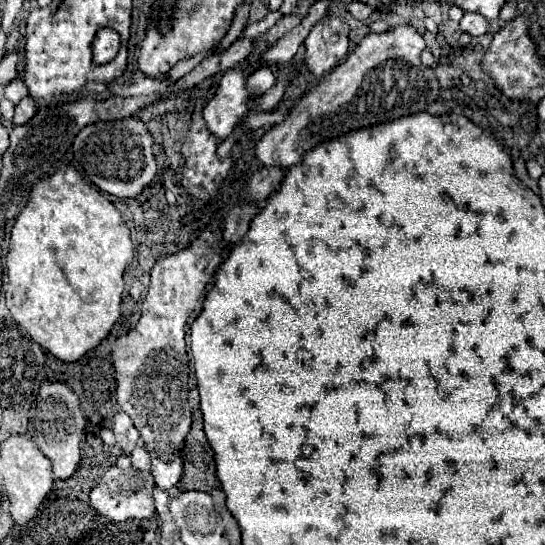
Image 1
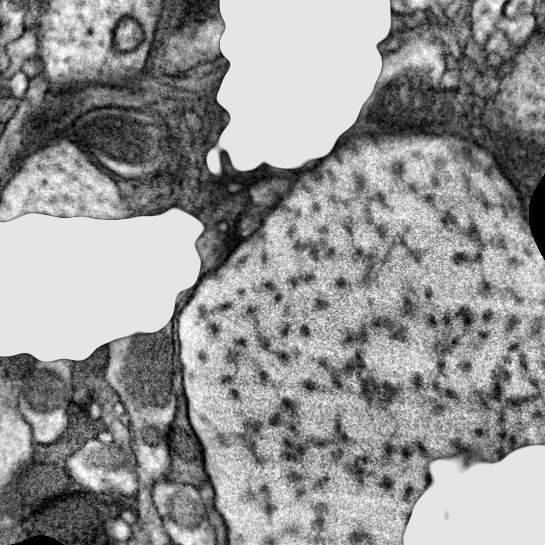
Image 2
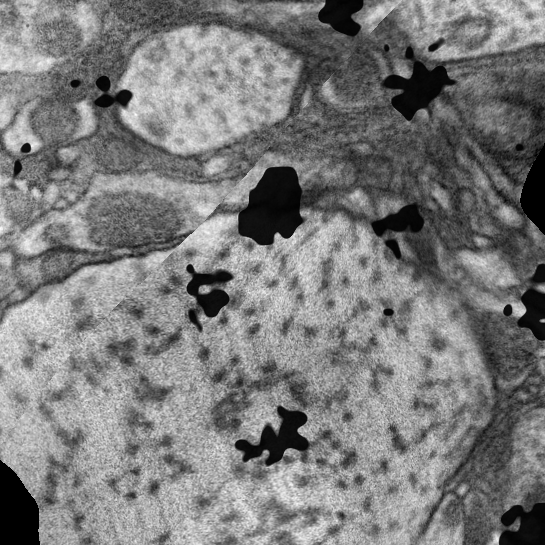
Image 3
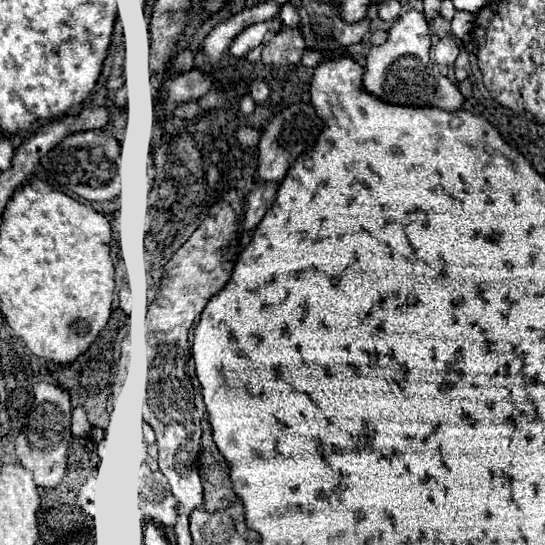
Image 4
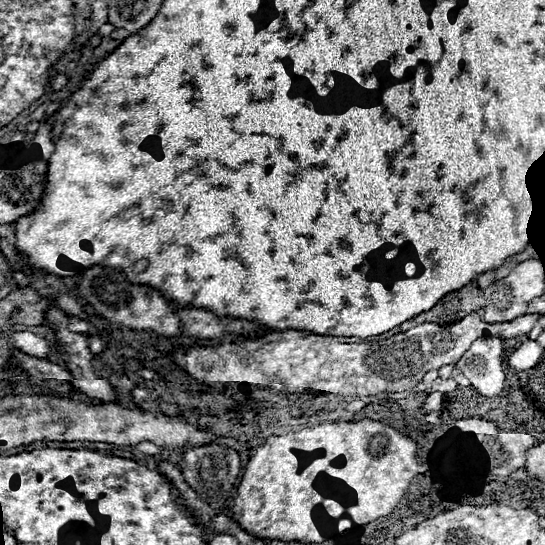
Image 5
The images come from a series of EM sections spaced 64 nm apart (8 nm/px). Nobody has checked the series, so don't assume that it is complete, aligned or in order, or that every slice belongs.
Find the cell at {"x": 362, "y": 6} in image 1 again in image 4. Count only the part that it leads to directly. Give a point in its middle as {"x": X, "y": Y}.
{"x": 388, "y": 11}

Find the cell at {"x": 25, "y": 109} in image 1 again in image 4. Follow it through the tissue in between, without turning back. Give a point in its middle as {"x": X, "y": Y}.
{"x": 4, "y": 150}

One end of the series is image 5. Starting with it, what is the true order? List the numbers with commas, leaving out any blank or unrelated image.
5, 4, 3, 2, 1

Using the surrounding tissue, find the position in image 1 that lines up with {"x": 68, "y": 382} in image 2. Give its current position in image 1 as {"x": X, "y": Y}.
{"x": 77, "y": 409}

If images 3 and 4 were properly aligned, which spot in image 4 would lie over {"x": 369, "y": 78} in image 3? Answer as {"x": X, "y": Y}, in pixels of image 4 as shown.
{"x": 95, "y": 154}

